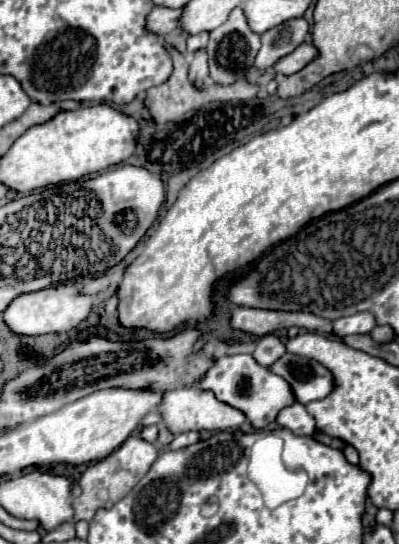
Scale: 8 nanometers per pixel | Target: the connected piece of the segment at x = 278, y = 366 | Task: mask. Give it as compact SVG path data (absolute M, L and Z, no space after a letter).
M290 351L276 359L268 369L288 381L298 403L324 399L334 385L332 375L318 361L312 361Z

